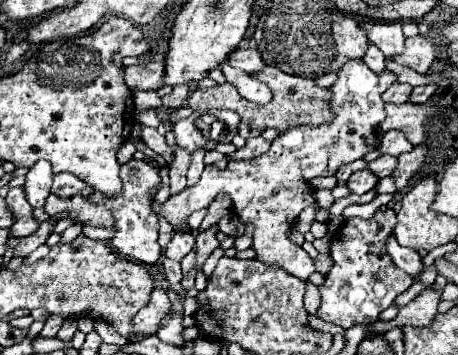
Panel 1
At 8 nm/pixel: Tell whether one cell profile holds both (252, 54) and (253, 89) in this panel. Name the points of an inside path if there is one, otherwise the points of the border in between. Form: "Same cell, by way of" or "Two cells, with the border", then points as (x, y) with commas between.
Two cells, with the border (229, 63), (230, 66), (233, 66), (234, 68), (243, 70), (248, 74), (254, 75)

